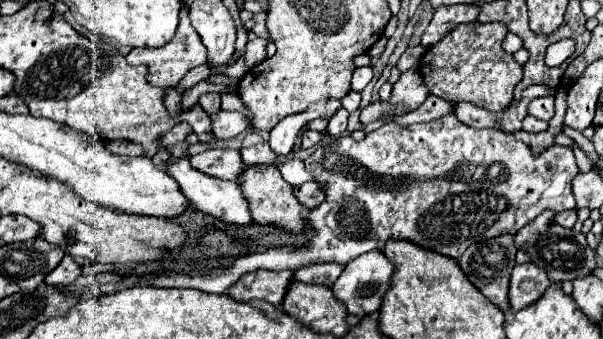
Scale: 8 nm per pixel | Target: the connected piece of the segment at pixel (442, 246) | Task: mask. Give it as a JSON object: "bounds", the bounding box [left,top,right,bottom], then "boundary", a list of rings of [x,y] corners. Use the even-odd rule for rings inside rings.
{"bounds":[84,114,578,296],"boundary":[[[446,114],[430,124],[414,124],[410,128],[392,128],[386,122],[382,128],[366,134],[364,140],[356,142],[350,136],[342,136],[326,146],[318,146],[306,158],[306,170],[320,184],[324,200],[310,210],[310,230],[312,238],[306,246],[282,246],[270,248],[262,254],[240,256],[232,268],[219,276],[186,276],[175,274],[141,278],[127,276],[119,284],[92,285],[84,288],[84,296],[111,294],[115,290],[130,288],[135,285],[149,285],[162,288],[192,288],[207,293],[223,294],[238,280],[238,276],[252,270],[298,270],[310,264],[348,264],[350,260],[370,252],[382,250],[388,238],[408,238],[418,246],[440,252],[458,260],[464,250],[480,240],[496,238],[502,234],[516,234],[528,222],[532,222],[546,208],[550,210],[568,210],[574,208],[574,196],[570,182],[578,174],[572,148],[550,146],[540,154],[532,154],[532,148],[524,142],[514,140],[510,134],[494,128],[470,128],[462,124],[456,116]]]}

